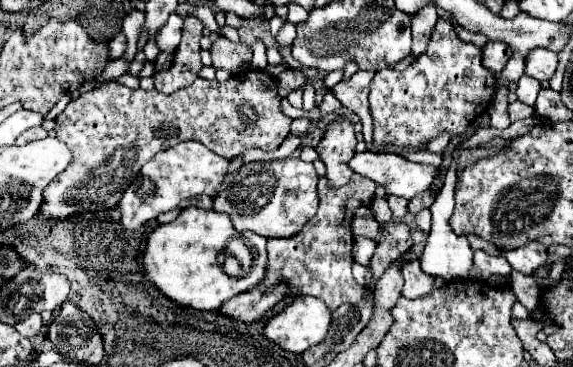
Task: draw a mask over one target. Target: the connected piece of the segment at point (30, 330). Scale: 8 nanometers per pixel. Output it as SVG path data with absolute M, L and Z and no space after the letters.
M30 313L24 321L16 323L16 331L30 339L30 337L34 337L34 335L38 335L42 331L42 325L44 325L42 317L38 313Z

